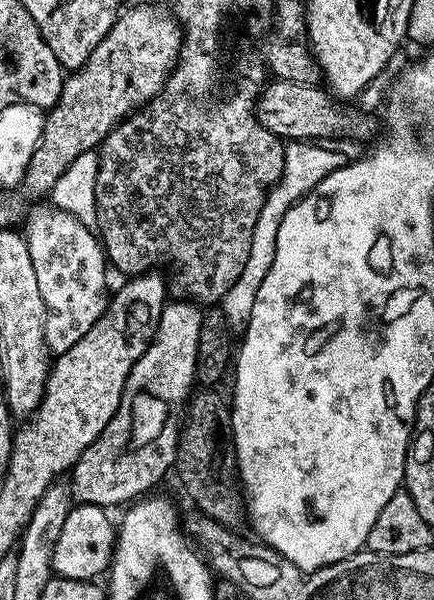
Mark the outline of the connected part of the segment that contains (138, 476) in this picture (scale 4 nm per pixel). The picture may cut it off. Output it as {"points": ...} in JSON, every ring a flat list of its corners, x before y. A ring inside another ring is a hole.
{"points":[[171,299,161,311,161,319,157,323,157,331,141,359,133,363,129,371,129,379,125,379,125,391,113,419,97,435,97,439,77,459,70,470,69,488,72,498,80,505,123,505,134,502,151,489,163,476,170,474,175,467,175,456,178,455,181,422,185,417,185,406,196,388,195,372,197,371,197,355,201,339,201,323,204,310,196,302,186,299]]}

